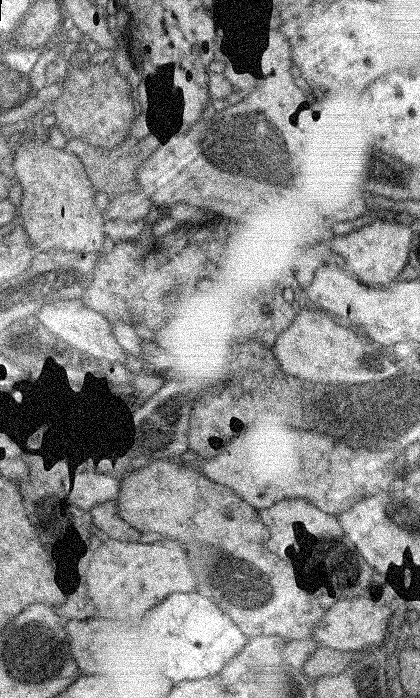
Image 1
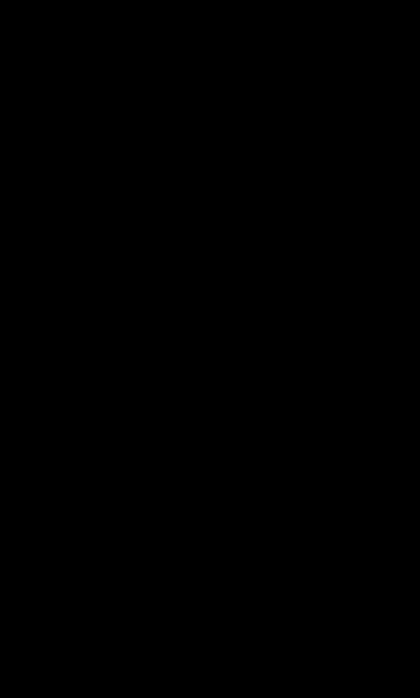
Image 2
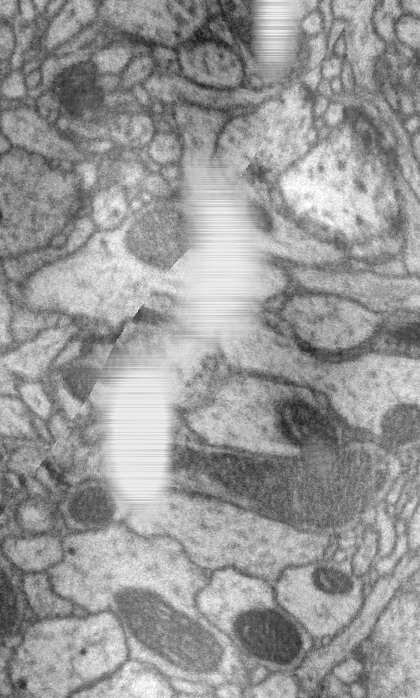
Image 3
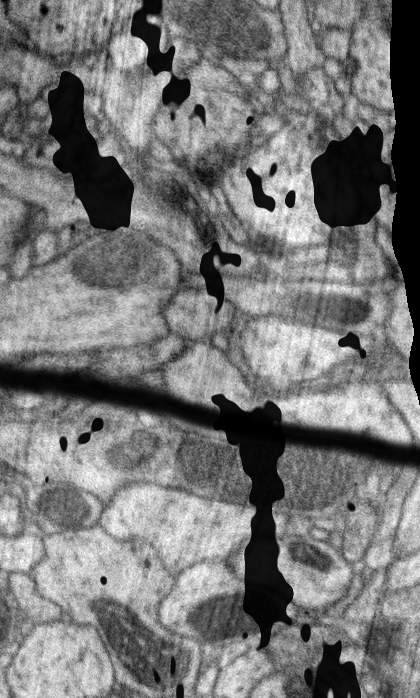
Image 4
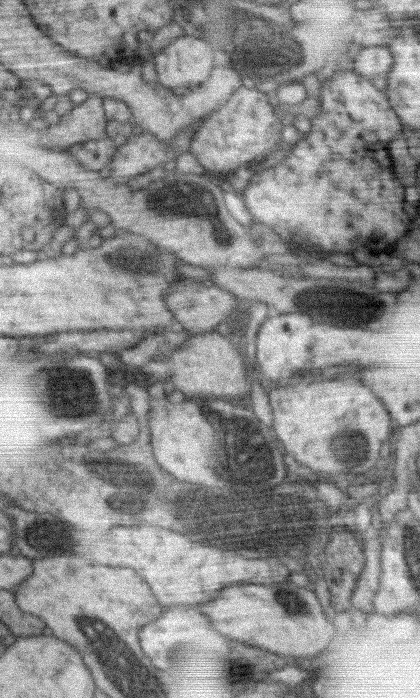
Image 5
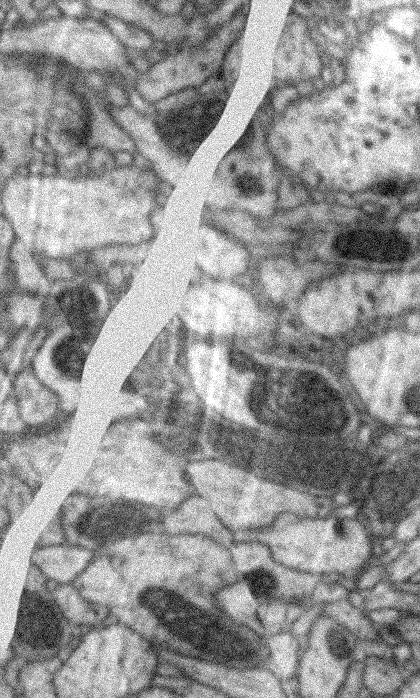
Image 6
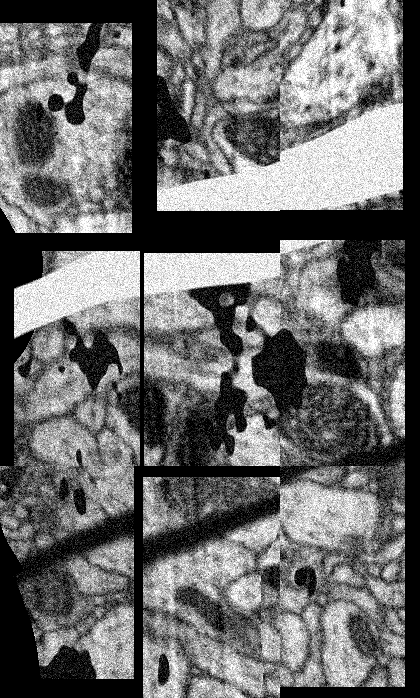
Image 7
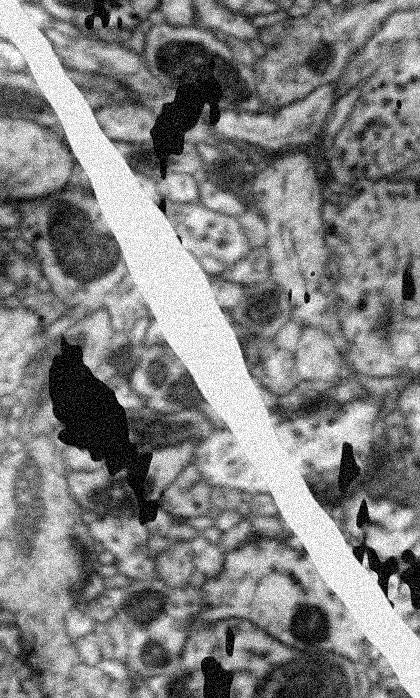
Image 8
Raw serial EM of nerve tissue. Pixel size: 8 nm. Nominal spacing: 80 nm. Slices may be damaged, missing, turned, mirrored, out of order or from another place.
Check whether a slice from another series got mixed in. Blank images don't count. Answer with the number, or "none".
8

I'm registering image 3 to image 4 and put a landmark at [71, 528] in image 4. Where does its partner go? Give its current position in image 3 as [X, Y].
[87, 527]

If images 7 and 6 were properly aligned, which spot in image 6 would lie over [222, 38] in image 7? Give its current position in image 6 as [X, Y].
[160, 25]

